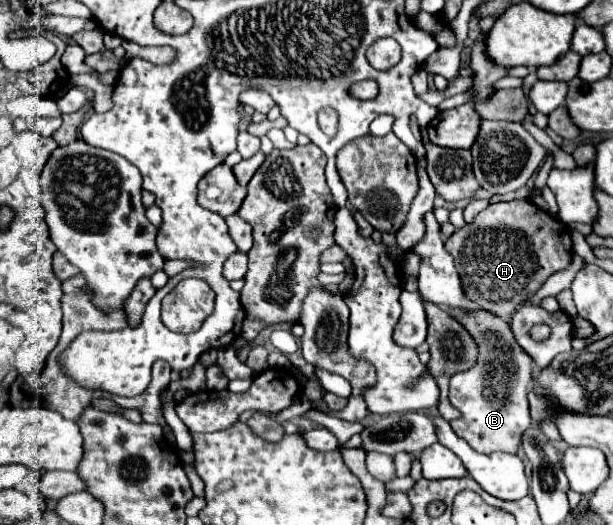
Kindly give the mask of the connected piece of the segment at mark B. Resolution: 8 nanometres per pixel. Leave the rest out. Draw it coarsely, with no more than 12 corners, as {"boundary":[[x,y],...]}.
{"boundary":[[446,308],[478,358],[450,378],[474,452],[516,454],[534,360],[510,322]]}

